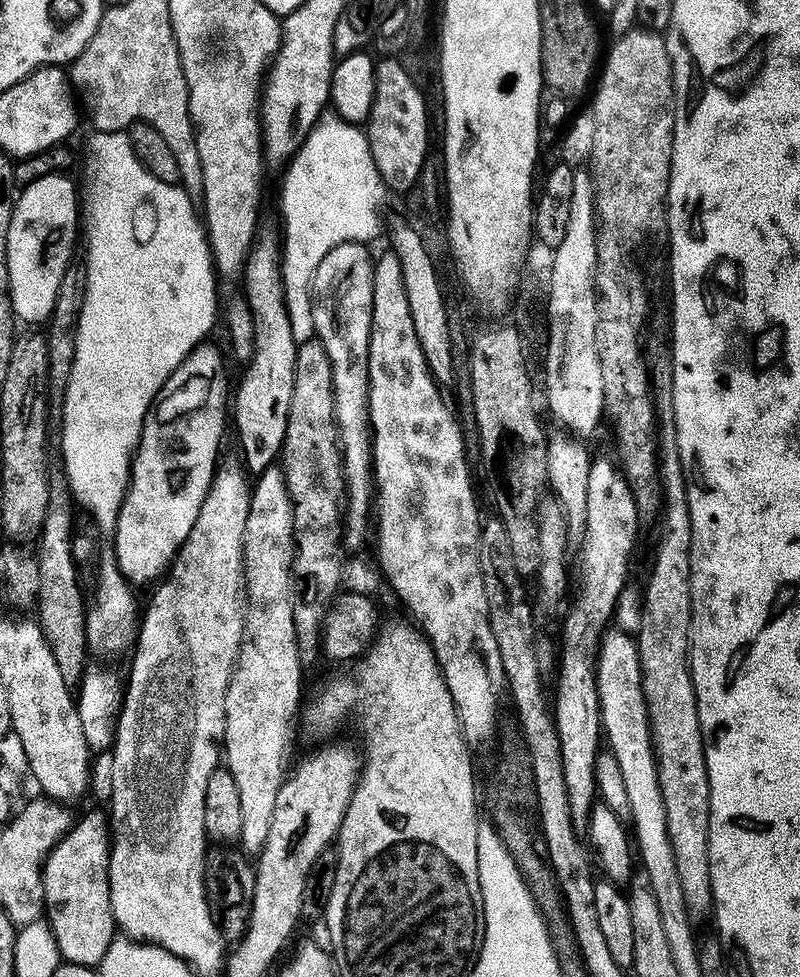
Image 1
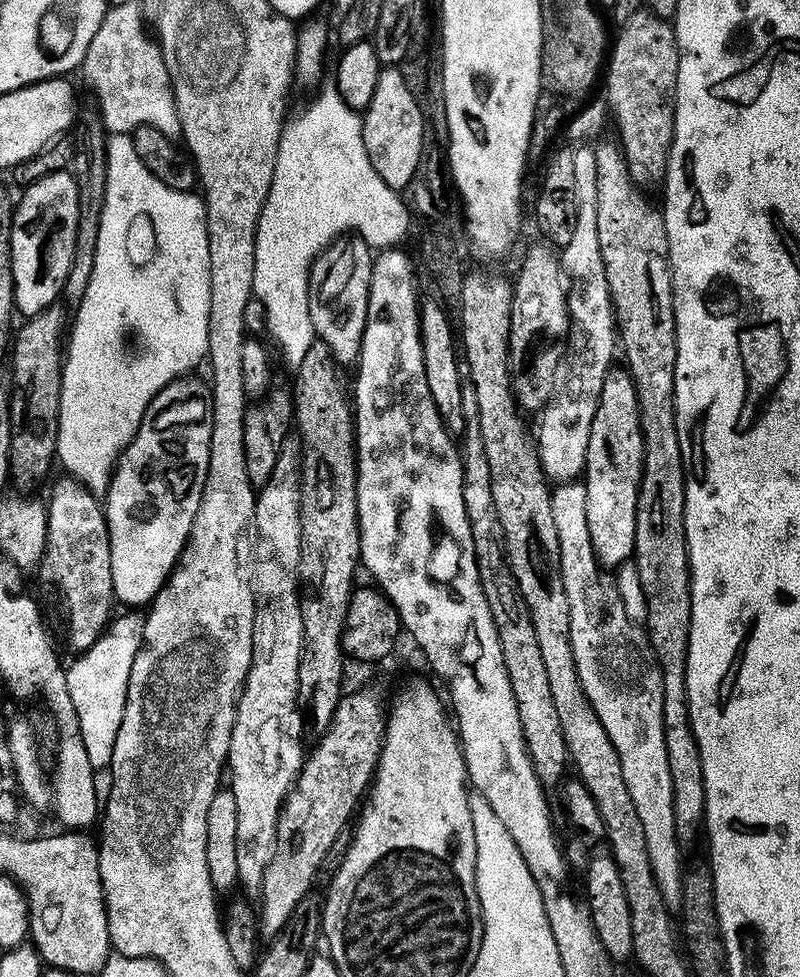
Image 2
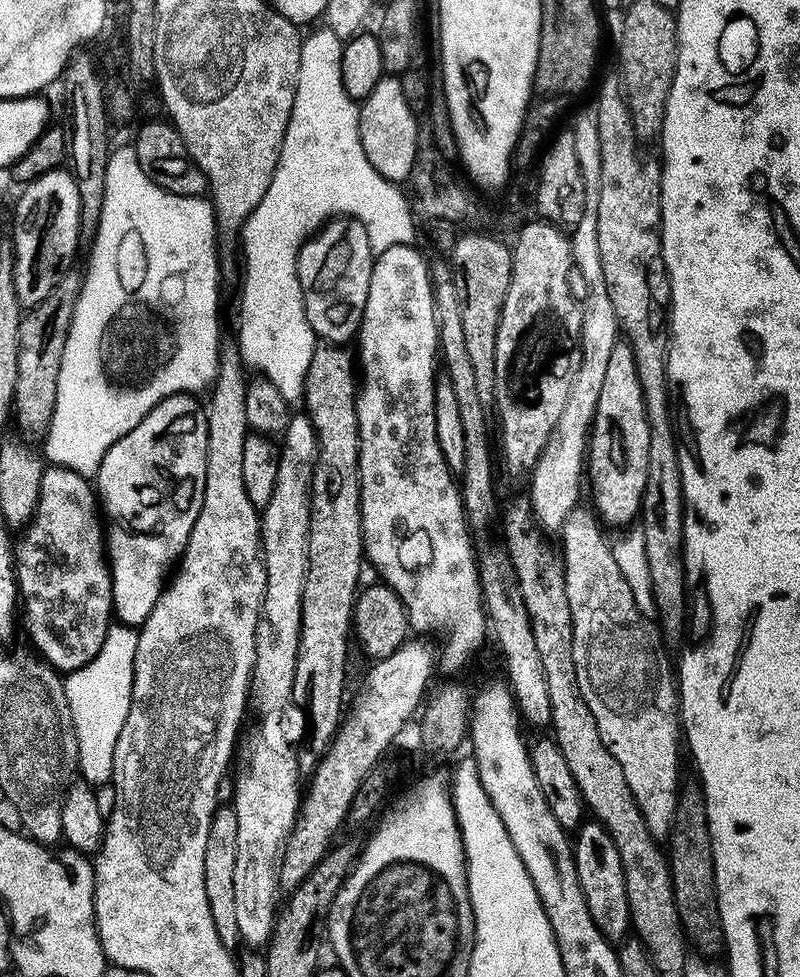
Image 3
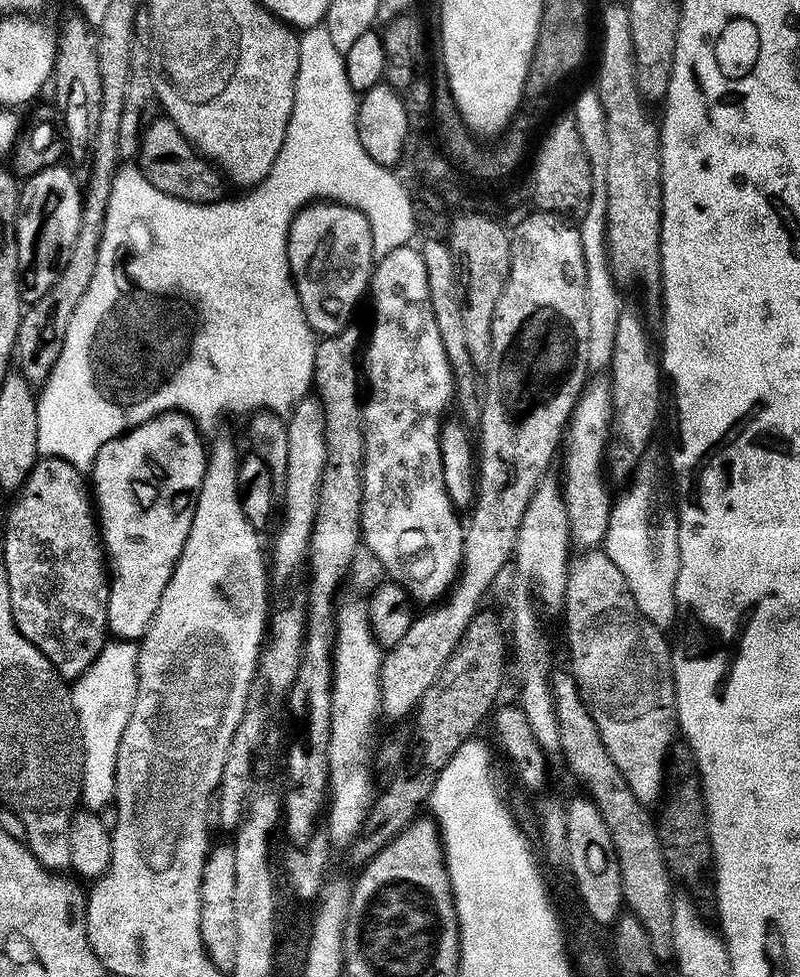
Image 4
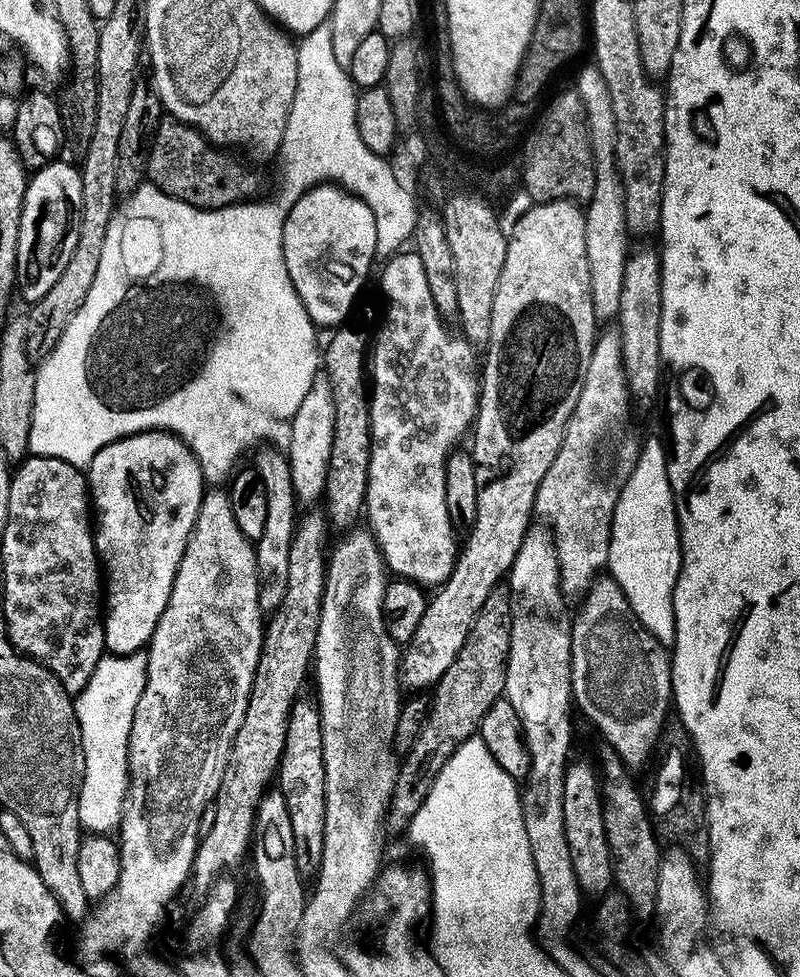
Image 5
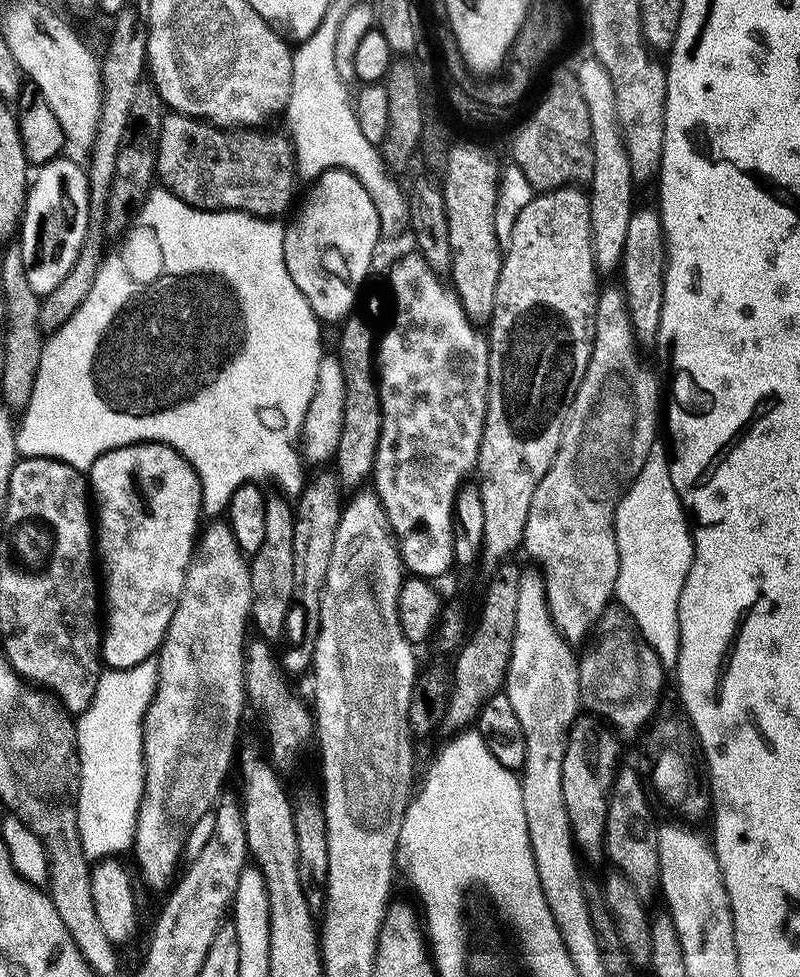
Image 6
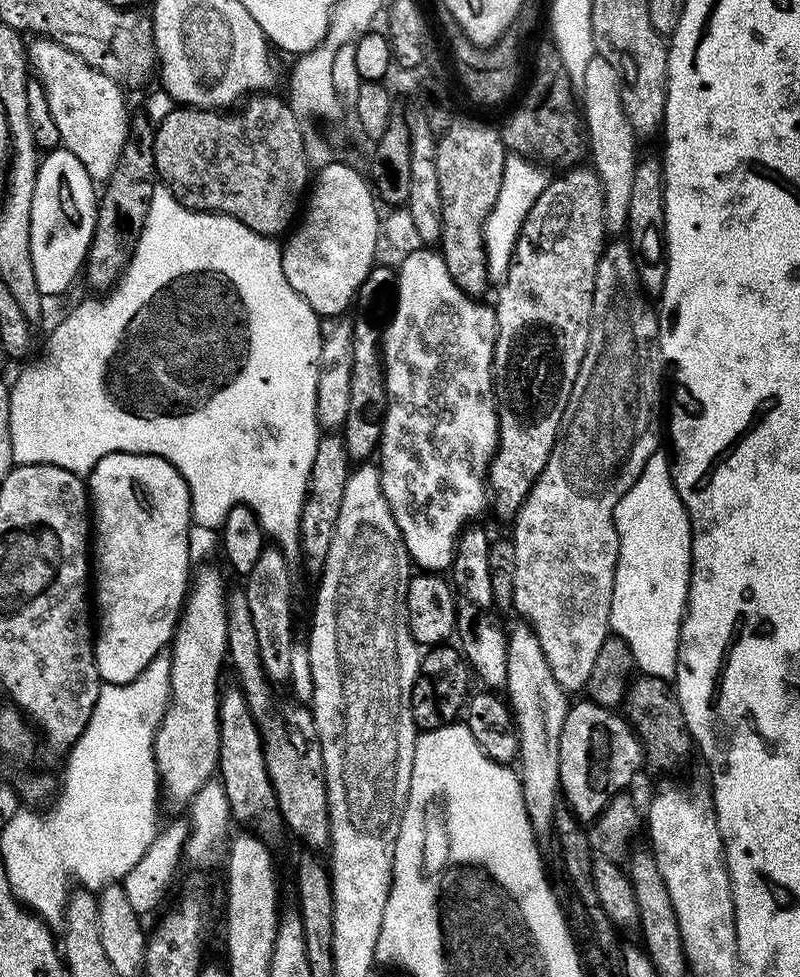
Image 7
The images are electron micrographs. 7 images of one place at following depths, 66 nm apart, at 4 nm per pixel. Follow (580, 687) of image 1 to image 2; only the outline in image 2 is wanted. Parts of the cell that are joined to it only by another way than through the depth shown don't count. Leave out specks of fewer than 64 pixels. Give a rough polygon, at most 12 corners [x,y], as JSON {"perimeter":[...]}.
{"perimeter":[[609,368],[582,473],[596,559],[633,559],[644,435]]}

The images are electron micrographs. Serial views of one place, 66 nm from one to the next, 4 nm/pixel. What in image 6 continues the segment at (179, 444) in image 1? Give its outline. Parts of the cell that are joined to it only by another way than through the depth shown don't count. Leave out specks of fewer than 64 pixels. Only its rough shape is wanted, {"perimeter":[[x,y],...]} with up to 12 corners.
{"perimeter":[[169,444],[90,469],[108,668],[153,659],[201,527]]}

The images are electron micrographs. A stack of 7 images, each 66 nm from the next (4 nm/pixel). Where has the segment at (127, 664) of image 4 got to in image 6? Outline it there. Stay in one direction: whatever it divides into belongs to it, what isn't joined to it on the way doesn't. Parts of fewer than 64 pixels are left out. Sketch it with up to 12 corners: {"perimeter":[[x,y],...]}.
{"perimeter":[[158,659],[108,668],[79,713],[84,855],[133,847]]}

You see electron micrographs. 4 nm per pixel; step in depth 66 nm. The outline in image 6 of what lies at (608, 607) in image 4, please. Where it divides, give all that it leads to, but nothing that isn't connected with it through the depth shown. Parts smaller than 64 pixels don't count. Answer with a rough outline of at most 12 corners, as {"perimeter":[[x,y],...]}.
{"perimeter":[[623,611],[578,660],[581,705],[625,737],[647,729],[666,672]]}

